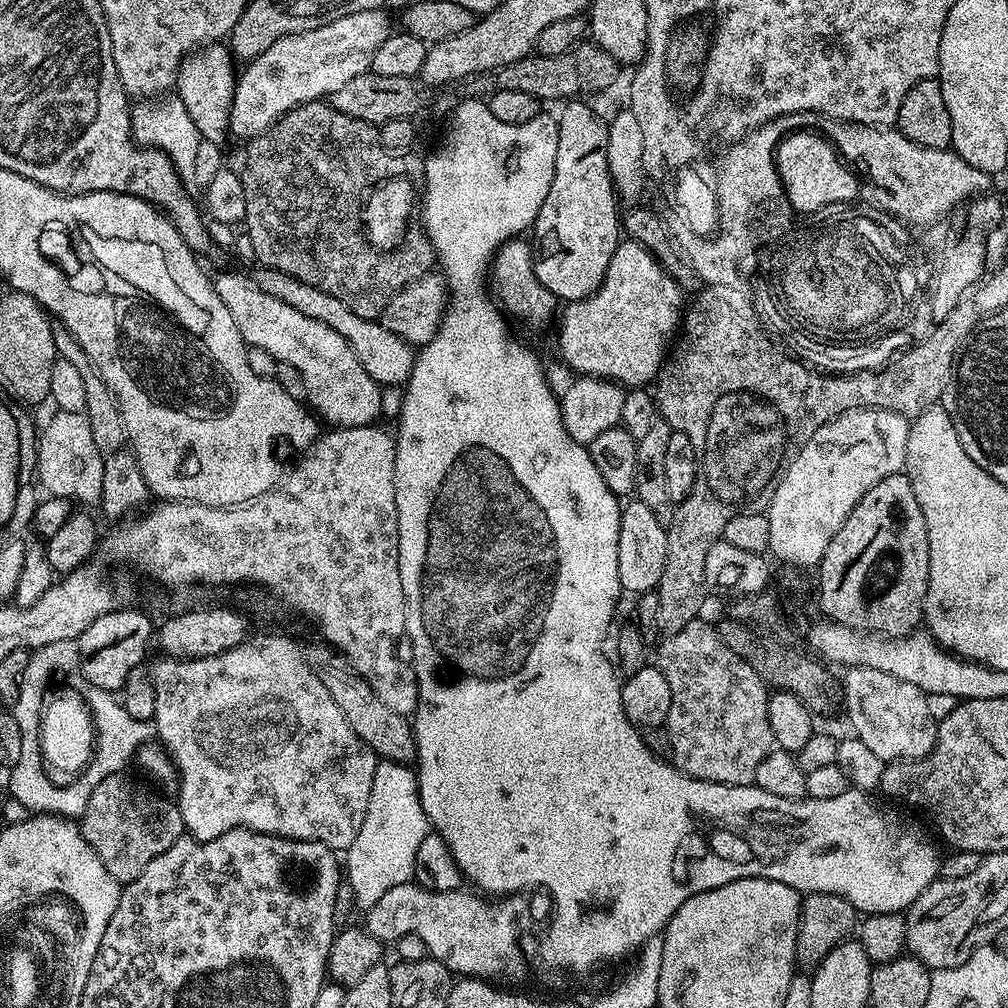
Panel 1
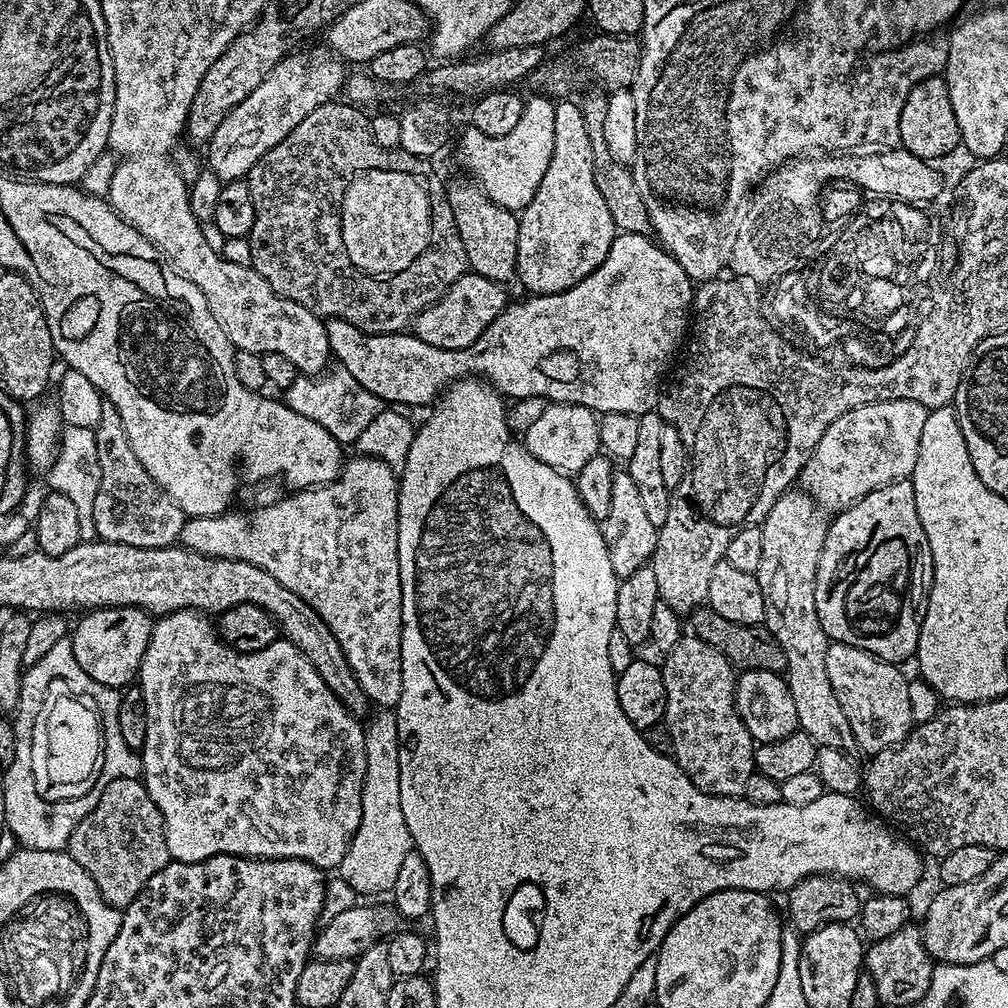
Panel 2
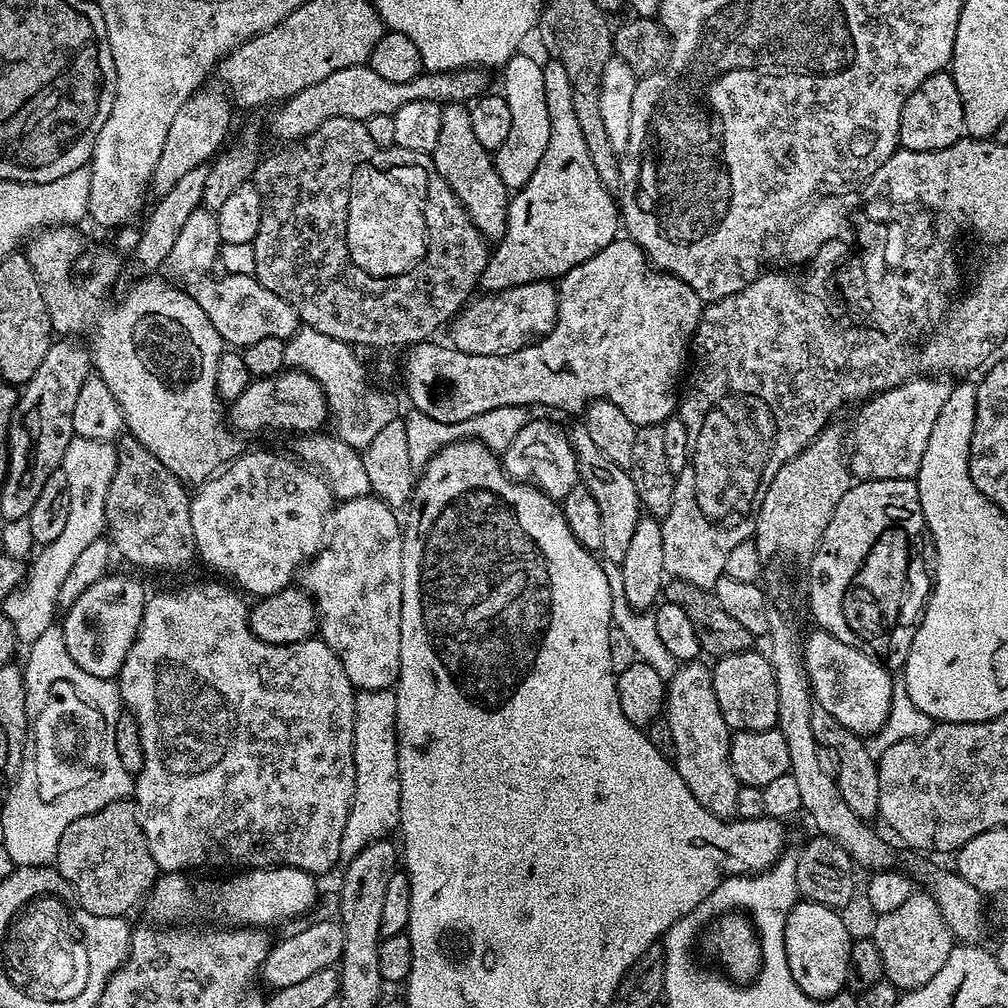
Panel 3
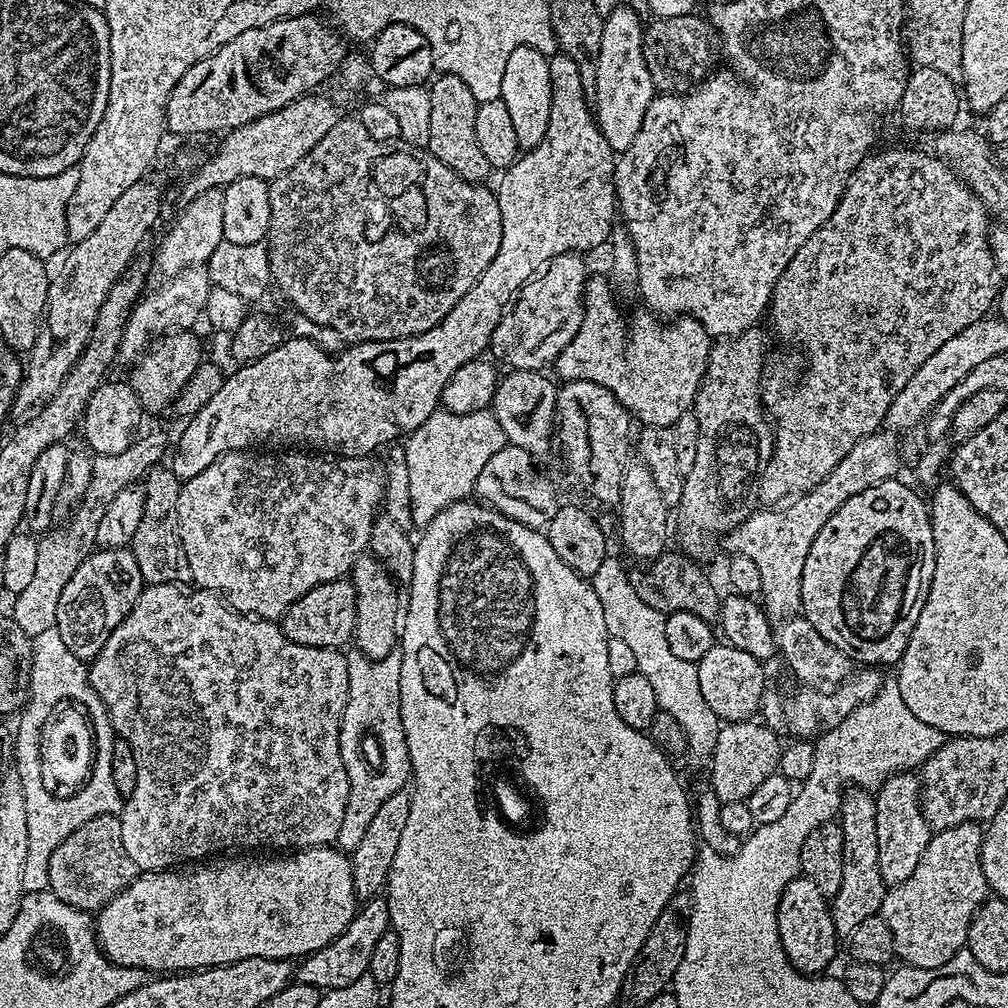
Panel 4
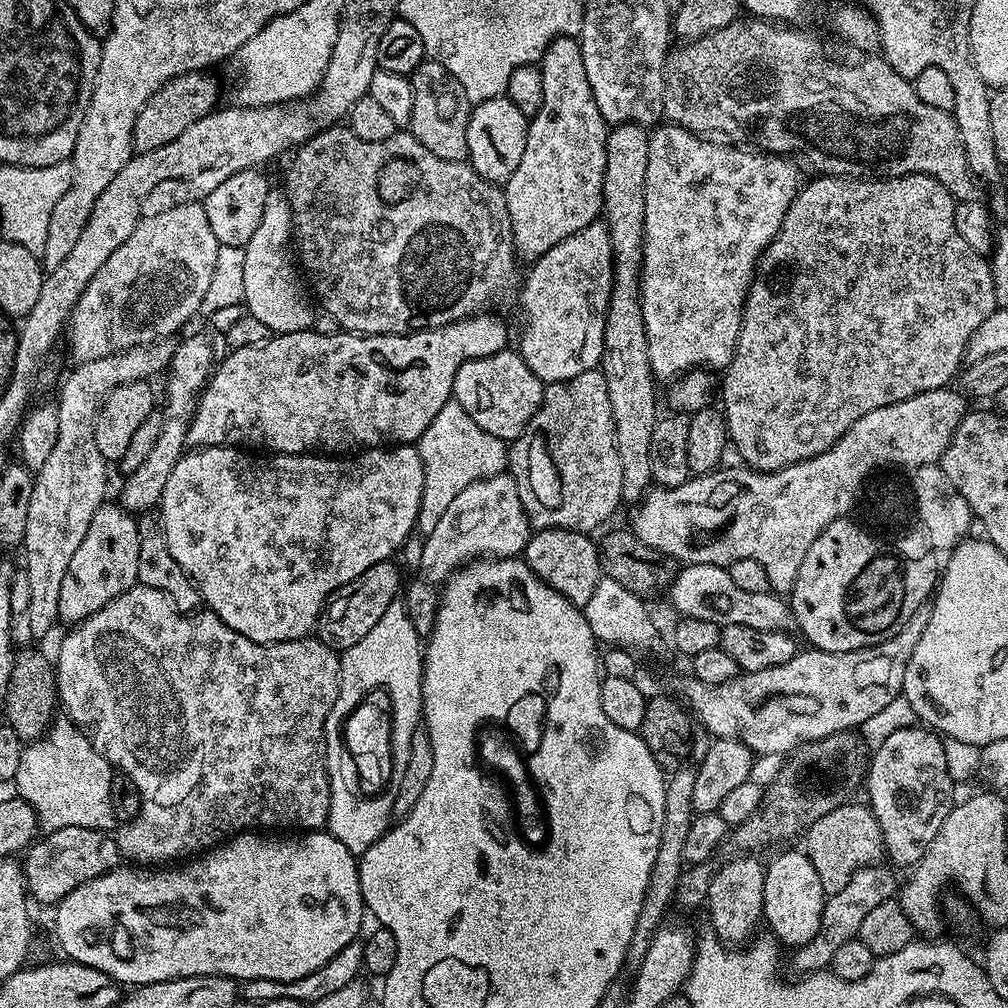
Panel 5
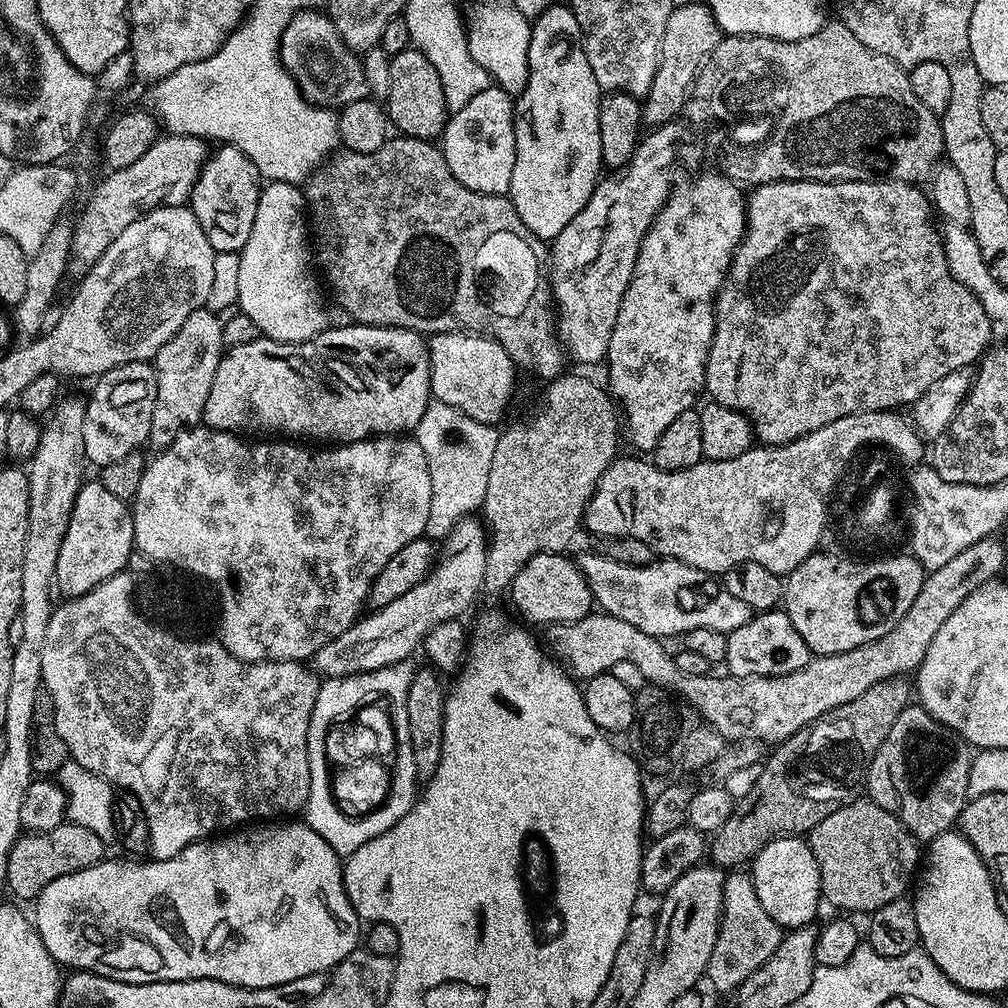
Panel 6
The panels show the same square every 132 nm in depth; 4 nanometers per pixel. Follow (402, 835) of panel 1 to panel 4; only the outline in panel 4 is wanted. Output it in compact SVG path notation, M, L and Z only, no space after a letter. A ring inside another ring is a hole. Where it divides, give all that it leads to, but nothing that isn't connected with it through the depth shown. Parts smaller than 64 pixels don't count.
M359 650L353 653L348 656L348 701L340 723L340 749L346 774L350 778L350 794L346 802L346 815L342 817L342 827L338 829L336 839L336 844L348 854L356 849L358 842L362 842L382 802L386 802L390 794L398 794L398 790L405 788L412 779L410 746L406 746L400 705L401 653L394 650L380 660L372 660ZM368 736L376 737L380 744L382 762L378 771L368 765L362 752L364 739Z

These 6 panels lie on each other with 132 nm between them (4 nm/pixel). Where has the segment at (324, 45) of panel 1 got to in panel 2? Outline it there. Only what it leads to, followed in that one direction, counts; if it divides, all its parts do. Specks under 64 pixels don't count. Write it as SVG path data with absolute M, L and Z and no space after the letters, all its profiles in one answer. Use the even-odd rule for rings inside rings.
M321 46L313 52L296 50L284 57L258 82L258 86L226 118L222 120L218 130L214 130L208 139L207 167L221 182L244 180L249 170L266 154L266 150L274 150L306 114L318 110L318 106L335 101L341 95L346 79L345 65L339 56L327 47Z

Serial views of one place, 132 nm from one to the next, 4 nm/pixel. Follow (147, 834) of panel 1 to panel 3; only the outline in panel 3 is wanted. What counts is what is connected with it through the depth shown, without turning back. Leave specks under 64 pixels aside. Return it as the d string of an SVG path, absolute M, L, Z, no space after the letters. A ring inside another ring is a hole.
M131 799L115 800L110 802L110 806L102 806L102 810L94 810L94 814L78 818L78 822L70 822L70 826L66 826L66 834L62 834L62 842L58 842L54 867L72 887L72 895L82 910L94 915L127 917L128 911L149 895L158 879L156 863L148 849L135 803Z

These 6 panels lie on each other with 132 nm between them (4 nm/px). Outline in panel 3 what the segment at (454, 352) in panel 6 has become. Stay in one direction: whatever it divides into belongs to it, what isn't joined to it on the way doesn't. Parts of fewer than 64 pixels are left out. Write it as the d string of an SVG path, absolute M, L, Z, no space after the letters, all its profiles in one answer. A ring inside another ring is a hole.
M576 422L570 428L572 449L576 451L576 465L580 475L579 483L586 485L590 494L594 494L594 502L598 502L598 511L602 514L602 546L600 552L604 560L620 561L626 558L626 549L638 530L638 522L642 515L638 490L634 490L634 482L627 468L618 466L618 462L610 462L602 449L590 438L583 423Z

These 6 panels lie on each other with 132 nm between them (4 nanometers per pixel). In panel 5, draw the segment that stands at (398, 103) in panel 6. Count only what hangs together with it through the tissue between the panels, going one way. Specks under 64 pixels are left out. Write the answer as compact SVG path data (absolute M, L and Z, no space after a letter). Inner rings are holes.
M425 58L410 76L414 90L414 106L412 107L412 123L410 133L430 154L438 154L450 162L467 161L466 126L470 122L473 105L466 98L466 90L462 90L462 82L446 70L446 66L437 60Z

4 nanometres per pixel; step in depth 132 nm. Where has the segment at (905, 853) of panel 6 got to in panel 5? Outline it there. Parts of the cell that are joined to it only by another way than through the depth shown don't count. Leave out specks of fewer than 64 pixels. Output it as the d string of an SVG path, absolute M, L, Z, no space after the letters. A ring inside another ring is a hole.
M849 802L830 810L830 814L822 814L822 818L811 824L802 836L803 851L810 862L814 862L814 871L818 873L822 890L828 896L838 894L859 868L875 864L885 855L882 830L871 807L864 802L856 803Z

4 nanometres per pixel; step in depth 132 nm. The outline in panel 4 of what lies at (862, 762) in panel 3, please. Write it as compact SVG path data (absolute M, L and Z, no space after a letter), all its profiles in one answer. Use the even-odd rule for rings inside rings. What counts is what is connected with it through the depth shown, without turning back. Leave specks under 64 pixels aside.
M864 790L845 791L840 803L838 823L844 839L842 886L838 886L838 894L831 897L830 907L837 937L847 938L854 934L854 929L865 918L879 913L886 891L882 870L878 870L878 814L875 795Z

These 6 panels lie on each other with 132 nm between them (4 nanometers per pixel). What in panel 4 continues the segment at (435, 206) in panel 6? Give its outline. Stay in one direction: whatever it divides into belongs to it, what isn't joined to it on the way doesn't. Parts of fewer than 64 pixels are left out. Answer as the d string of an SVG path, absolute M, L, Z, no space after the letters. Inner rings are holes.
M342 118L334 126L334 130L330 130L330 134L326 134L326 138L322 138L322 142L318 142L314 150L310 150L310 154L306 154L306 158L298 162L298 166L290 166L286 174L274 178L268 186L270 226L266 241L271 283L276 288L280 287L281 294L293 304L293 309L297 313L305 315L313 322L321 323L322 326L336 330L344 342L352 344L365 344L371 340L401 340L407 336L417 336L438 326L438 322L442 322L442 318L446 318L446 314L454 310L458 298L462 298L462 294L466 294L470 286L478 282L482 270L486 270L486 266L494 262L494 254L498 254L498 246L502 246L502 210L498 210L495 191L491 187L484 188L488 186L483 183L469 182L458 174L453 174L452 192L444 192L444 224L432 224L432 236L392 236L392 248L384 248L384 252L380 252L380 248L368 248L368 244L364 244L364 228L370 220L364 217L364 212L360 212L360 200L364 200L364 176L368 176L368 156L376 156L374 138L366 134L359 118L352 118L352 120Z

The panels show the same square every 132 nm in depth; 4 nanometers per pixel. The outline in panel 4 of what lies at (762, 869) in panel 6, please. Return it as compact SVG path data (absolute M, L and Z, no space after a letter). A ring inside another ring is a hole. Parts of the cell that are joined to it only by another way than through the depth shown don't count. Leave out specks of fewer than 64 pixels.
M803 874L791 880L782 890L782 898L778 902L778 934L782 942L782 950L786 950L786 958L806 976L815 976L829 971L832 959L836 956L838 937L832 921L832 910L829 901Z

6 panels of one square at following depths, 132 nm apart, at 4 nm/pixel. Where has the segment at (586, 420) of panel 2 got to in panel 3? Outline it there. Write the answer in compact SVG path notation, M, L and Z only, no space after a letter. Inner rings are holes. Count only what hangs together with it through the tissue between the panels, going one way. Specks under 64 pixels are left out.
M529 419L526 426L515 436L514 442L502 454L504 471L514 480L522 484L531 484L539 488L549 498L563 502L566 494L574 490L579 481L578 466L576 465L576 451L572 449L572 442L567 431L564 432L556 424L548 420Z

